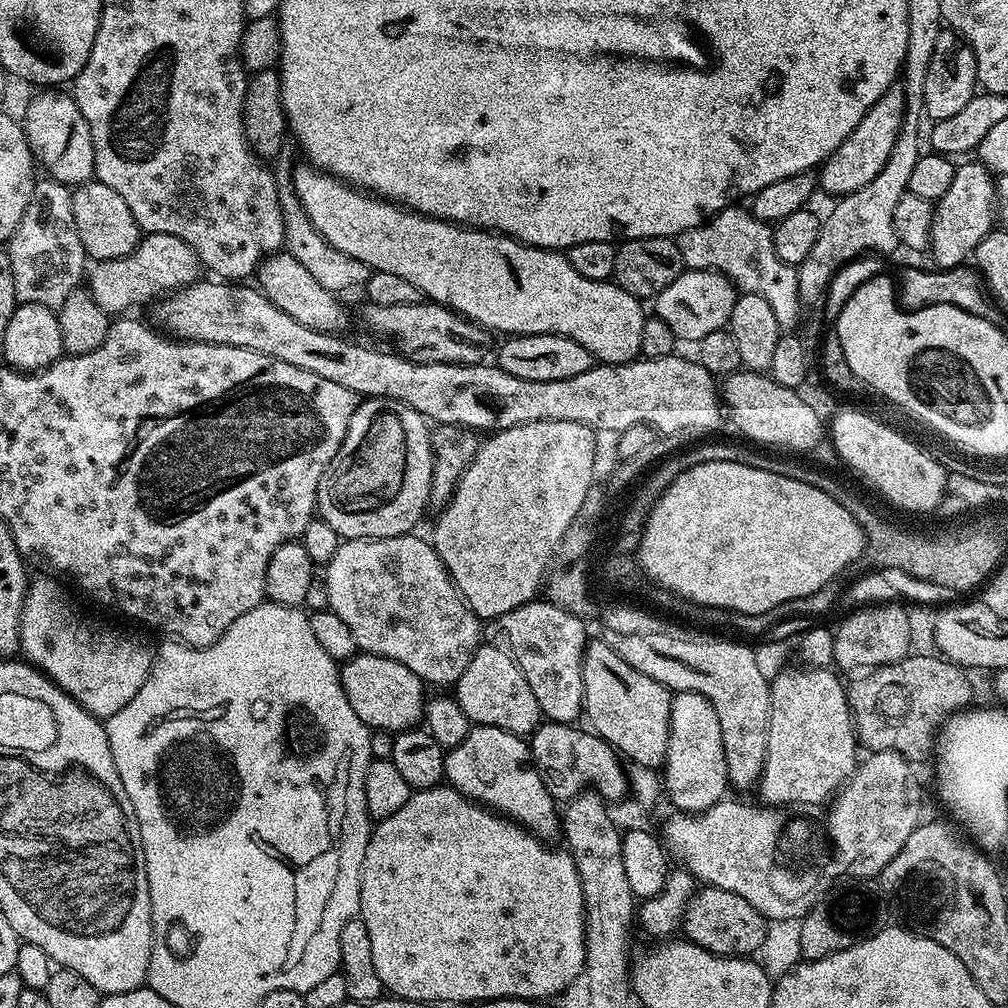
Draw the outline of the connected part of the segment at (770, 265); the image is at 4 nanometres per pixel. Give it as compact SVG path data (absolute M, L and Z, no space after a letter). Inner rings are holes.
M729 205L698 227L691 227L675 237L685 269L710 269L720 272L743 293L765 298L781 331L790 332L799 318L802 305L798 294L797 267L782 262L774 248L771 225L753 216L739 205Z

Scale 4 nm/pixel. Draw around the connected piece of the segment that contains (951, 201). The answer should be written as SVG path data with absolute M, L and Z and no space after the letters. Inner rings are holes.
M979 162L960 164L954 174L954 183L940 200L935 201L936 213L932 227L930 257L937 269L959 268L973 255L988 233L993 231L998 216L998 184L988 167Z

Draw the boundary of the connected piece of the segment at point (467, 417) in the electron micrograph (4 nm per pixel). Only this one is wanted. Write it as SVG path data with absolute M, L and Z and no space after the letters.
M204 278L155 301L150 311L151 323L175 339L242 346L246 350L278 358L282 362L290 362L290 366L302 366L302 370L310 370L310 374L319 374L329 382L346 386L346 390L356 393L357 397L386 398L402 402L402 406L418 410L418 414L422 414L425 420L436 426L455 426L488 434L493 430L522 426L526 422L561 420L584 424L600 434L619 434L630 430L630 426L648 424L657 433L670 435L678 430L694 430L705 434L714 431L726 420L717 377L711 376L695 359L687 360L681 354L662 358L637 358L625 364L597 363L582 374L574 374L574 378L562 378L554 382L530 382L530 378L514 378L514 374L506 374L506 370L502 370L495 363L415 364L395 350L383 352L380 348L367 348L364 344L343 340L345 337L340 334L310 330L310 326L302 326L302 322L294 322L290 314L278 310L278 306L267 300L259 287L248 282L217 282L212 278Z

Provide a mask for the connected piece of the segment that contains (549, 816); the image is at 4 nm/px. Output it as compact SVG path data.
M478 724L473 726L466 734L466 738L453 748L447 749L444 757L444 780L457 792L474 800L485 808L500 813L513 820L516 824L522 824L528 831L533 832L545 842L561 835L562 820L558 815L557 801L552 799L546 786L542 786L542 778L538 778L538 770L532 764L532 750L529 741L523 736L515 736L506 730L498 730L498 726L486 726Z

